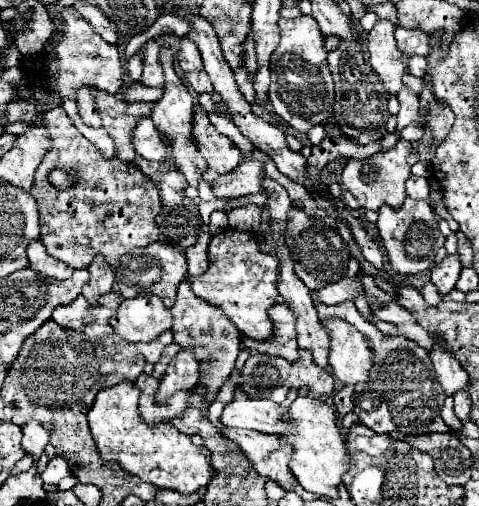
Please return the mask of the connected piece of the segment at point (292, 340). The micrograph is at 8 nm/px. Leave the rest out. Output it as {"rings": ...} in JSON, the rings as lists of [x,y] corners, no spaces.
{"rings":[[[276,303],[270,307],[270,319],[274,319],[274,339],[268,341],[252,341],[242,339],[246,347],[252,347],[260,353],[268,353],[274,357],[284,357],[288,361],[298,359],[298,343],[296,343],[296,313],[286,303]]]}

